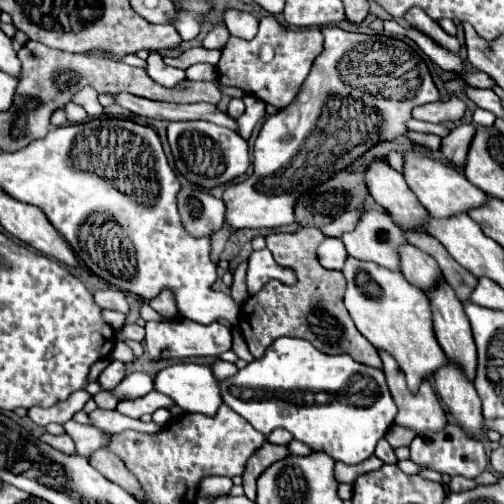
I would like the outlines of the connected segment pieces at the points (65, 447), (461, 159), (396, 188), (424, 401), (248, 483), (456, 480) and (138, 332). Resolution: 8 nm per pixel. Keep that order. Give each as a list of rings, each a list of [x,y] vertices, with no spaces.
[[[43,433],[41,441],[47,441],[51,447],[55,447],[55,449],[59,449],[63,453],[75,453],[75,443],[73,443],[73,439],[67,433],[63,433],[63,435]]]
[[[459,125],[455,129],[451,129],[451,133],[447,137],[441,139],[441,151],[443,155],[457,167],[461,169],[465,165],[465,157],[469,151],[469,143],[475,135],[475,125]]]
[[[373,161],[367,167],[365,181],[373,199],[385,211],[389,211],[389,215],[395,219],[397,225],[423,227],[427,211],[423,209],[423,205],[419,205],[415,193],[411,193],[409,185],[405,183],[405,177],[399,171],[391,169],[387,161]]]
[[[379,349],[379,357],[383,361],[383,373],[387,379],[387,385],[391,389],[393,401],[399,407],[397,413],[397,425],[405,425],[415,429],[417,433],[421,431],[441,431],[447,425],[445,411],[441,409],[441,403],[431,387],[429,381],[423,381],[419,385],[419,393],[411,393],[407,389],[403,371],[399,369],[397,361]]]
[[[265,441],[265,445],[263,445],[259,451],[255,451],[255,453],[251,455],[251,459],[247,461],[247,467],[245,467],[243,473],[244,494],[250,500],[256,500],[256,483],[259,475],[261,475],[269,465],[273,465],[275,461],[279,461],[279,459],[283,459],[283,457],[287,457],[287,455],[289,455],[289,449],[287,449],[287,447],[279,447],[279,445],[267,443],[267,441]]]
[[[453,477],[451,483],[449,483],[449,491],[467,491],[467,489],[475,489],[477,483],[475,481],[469,481],[465,477]]]
[[[123,325],[119,331],[121,331],[121,341],[133,339],[133,341],[141,343],[145,339],[145,329],[139,325]]]

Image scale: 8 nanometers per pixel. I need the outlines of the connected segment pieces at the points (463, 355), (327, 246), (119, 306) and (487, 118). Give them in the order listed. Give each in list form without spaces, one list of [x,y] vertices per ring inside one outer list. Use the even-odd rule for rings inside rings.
[[[443,279],[443,285],[439,285],[439,289],[431,289],[431,293],[427,293],[427,299],[431,303],[433,331],[435,331],[437,343],[445,351],[447,359],[455,361],[457,365],[463,365],[467,377],[475,379],[475,367],[477,367],[477,357],[475,355],[477,353],[475,353],[475,341],[473,341],[473,335],[471,335],[467,315],[463,315],[463,303],[457,299],[453,287],[445,279]]]
[[[325,237],[323,243],[317,247],[317,259],[325,269],[331,271],[341,271],[343,263],[347,259],[347,251],[341,239],[333,239],[333,237]]]
[[[107,287],[103,291],[95,291],[93,299],[101,309],[113,309],[113,311],[121,311],[121,313],[129,311],[125,293],[121,289],[117,289],[117,287]]]
[[[477,109],[477,111],[473,113],[473,123],[479,125],[479,127],[491,127],[495,119],[497,119],[497,117],[495,117],[491,111],[485,111],[485,109]]]

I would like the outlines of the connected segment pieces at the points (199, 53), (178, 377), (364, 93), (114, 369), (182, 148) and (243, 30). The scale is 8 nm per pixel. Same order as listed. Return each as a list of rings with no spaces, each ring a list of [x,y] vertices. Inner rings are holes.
[[[195,47],[195,49],[189,49],[185,51],[181,57],[177,59],[165,59],[167,65],[171,67],[177,67],[177,69],[189,69],[191,65],[196,63],[209,63],[212,65],[217,65],[221,57],[221,51],[217,49],[209,50],[205,47]]]
[[[179,363],[167,367],[157,375],[155,389],[171,397],[185,413],[213,417],[223,403],[219,385],[207,365]]]
[[[323,27],[325,37],[323,53],[313,61],[311,73],[301,85],[297,97],[279,113],[271,115],[253,147],[253,175],[241,183],[229,185],[223,191],[225,201],[225,223],[233,229],[251,227],[281,227],[295,221],[293,205],[297,201],[297,191],[311,187],[349,167],[357,157],[379,141],[391,141],[407,133],[405,121],[411,119],[411,109],[415,105],[439,101],[439,91],[429,75],[429,69],[421,55],[413,51],[407,43],[385,37],[385,35],[361,35],[347,33],[339,27]]]
[[[111,361],[111,365],[97,377],[103,391],[113,391],[125,377],[125,363]]]
[[[173,121],[167,125],[167,139],[175,157],[175,167],[191,183],[211,189],[243,175],[249,167],[247,141],[227,127],[209,121]]]
[[[229,9],[225,13],[225,23],[227,23],[227,29],[233,37],[239,37],[239,39],[253,39],[257,35],[257,19],[249,13],[241,13],[241,11],[235,11],[235,9]]]

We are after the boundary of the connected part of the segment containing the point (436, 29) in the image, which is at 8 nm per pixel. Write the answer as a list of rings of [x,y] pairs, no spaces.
[[[419,7],[409,9],[409,11],[405,13],[405,21],[407,21],[409,25],[417,27],[419,31],[431,35],[431,39],[439,41],[439,45],[445,45],[445,49],[451,49],[451,51],[459,53],[459,41],[457,41],[457,37],[447,35],[447,33],[439,27],[439,23],[437,23],[435,19],[431,19],[431,17],[427,17],[427,13],[423,13],[423,9],[419,9]]]

